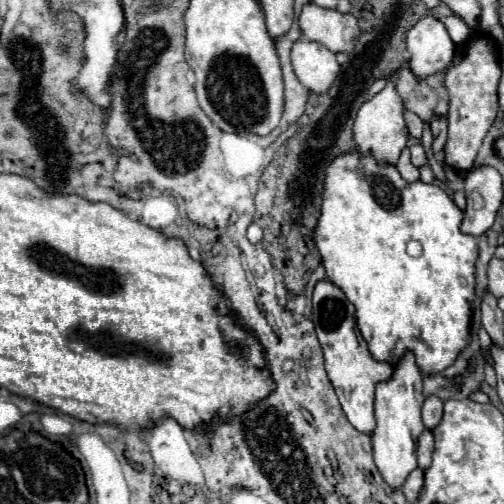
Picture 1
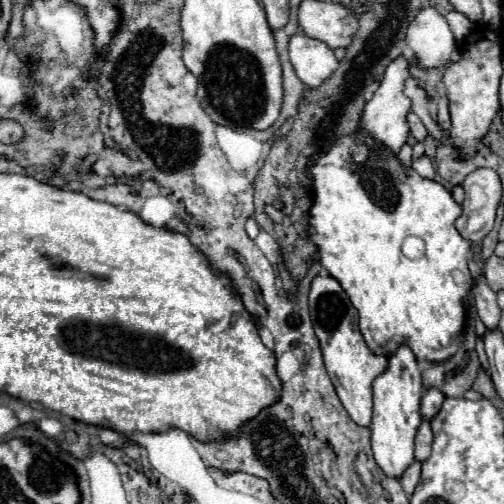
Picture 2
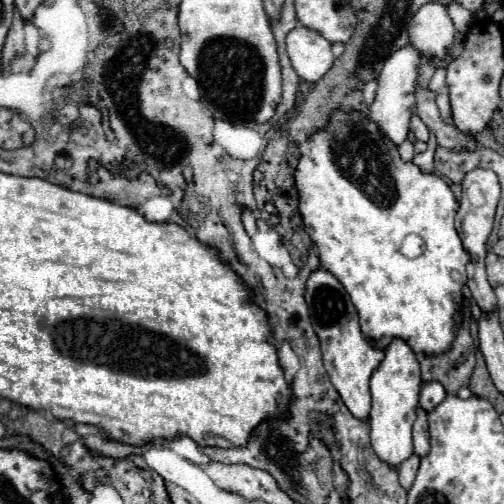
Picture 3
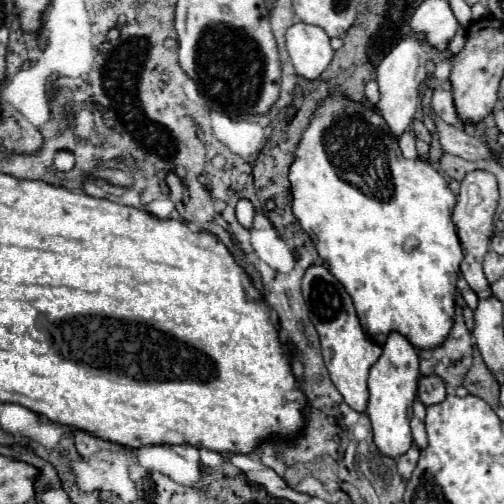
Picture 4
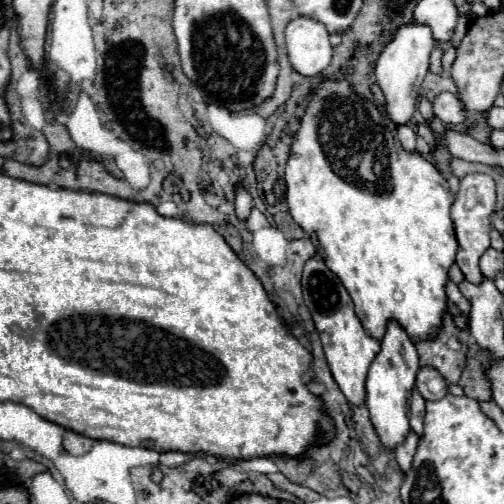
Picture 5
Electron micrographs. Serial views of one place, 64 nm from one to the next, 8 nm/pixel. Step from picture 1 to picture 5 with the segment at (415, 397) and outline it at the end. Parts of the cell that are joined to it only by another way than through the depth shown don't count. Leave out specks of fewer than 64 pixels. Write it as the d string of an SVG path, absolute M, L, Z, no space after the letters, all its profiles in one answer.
M390 322L386 336L382 338L382 350L370 364L368 380L366 380L366 408L370 410L370 420L374 424L380 442L390 450L400 446L404 442L404 436L408 436L410 432L408 398L414 390L418 370L420 366L418 366L418 352L414 342L396 322Z

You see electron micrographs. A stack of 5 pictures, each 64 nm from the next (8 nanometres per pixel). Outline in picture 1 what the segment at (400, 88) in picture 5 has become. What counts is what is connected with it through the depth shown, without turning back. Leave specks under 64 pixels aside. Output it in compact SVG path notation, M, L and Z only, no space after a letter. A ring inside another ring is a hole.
M392 74L386 88L360 106L354 120L354 150L334 158L334 162L328 164L324 178L322 214L314 240L322 254L328 280L336 284L354 304L360 334L364 336L372 356L394 366L404 356L404 352L412 352L416 356L418 368L428 374L448 368L448 364L452 364L452 360L456 360L456 356L470 344L470 316L476 298L474 288L478 244L474 236L460 232L464 212L440 186L424 184L420 180L410 184L402 180L394 168L408 140L408 128L402 116L404 104L394 88L394 80L396 76ZM410 240L418 240L422 244L422 254L418 258L406 252L406 244Z

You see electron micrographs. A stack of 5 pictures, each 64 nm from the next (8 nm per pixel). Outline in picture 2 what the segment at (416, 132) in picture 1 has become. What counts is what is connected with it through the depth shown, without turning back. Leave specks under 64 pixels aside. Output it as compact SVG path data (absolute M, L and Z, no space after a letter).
M410 112L408 114L408 124L410 124L410 132L412 132L412 136L418 140L418 142L422 142L424 138L426 138L426 128L424 128L424 124L420 124L420 118L414 114L414 112Z

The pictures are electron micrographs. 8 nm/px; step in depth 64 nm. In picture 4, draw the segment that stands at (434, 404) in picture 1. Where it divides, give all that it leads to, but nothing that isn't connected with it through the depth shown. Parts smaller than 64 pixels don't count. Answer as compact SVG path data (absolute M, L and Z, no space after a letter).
M424 376L424 378L420 378L420 384L418 384L418 400L424 406L438 404L444 398L446 398L444 382L438 376Z

